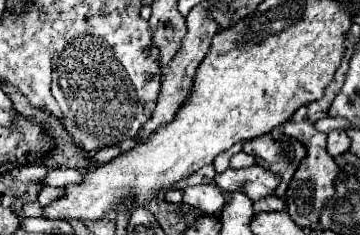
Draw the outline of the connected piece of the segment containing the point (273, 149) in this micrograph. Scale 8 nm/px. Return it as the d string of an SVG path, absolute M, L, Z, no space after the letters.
M274 129L268 135L262 135L260 139L252 139L252 143L246 143L244 151L256 153L258 165L280 175L280 185L276 187L274 195L286 199L288 183L292 181L294 171L306 155L304 145L298 139L284 135L280 129Z

